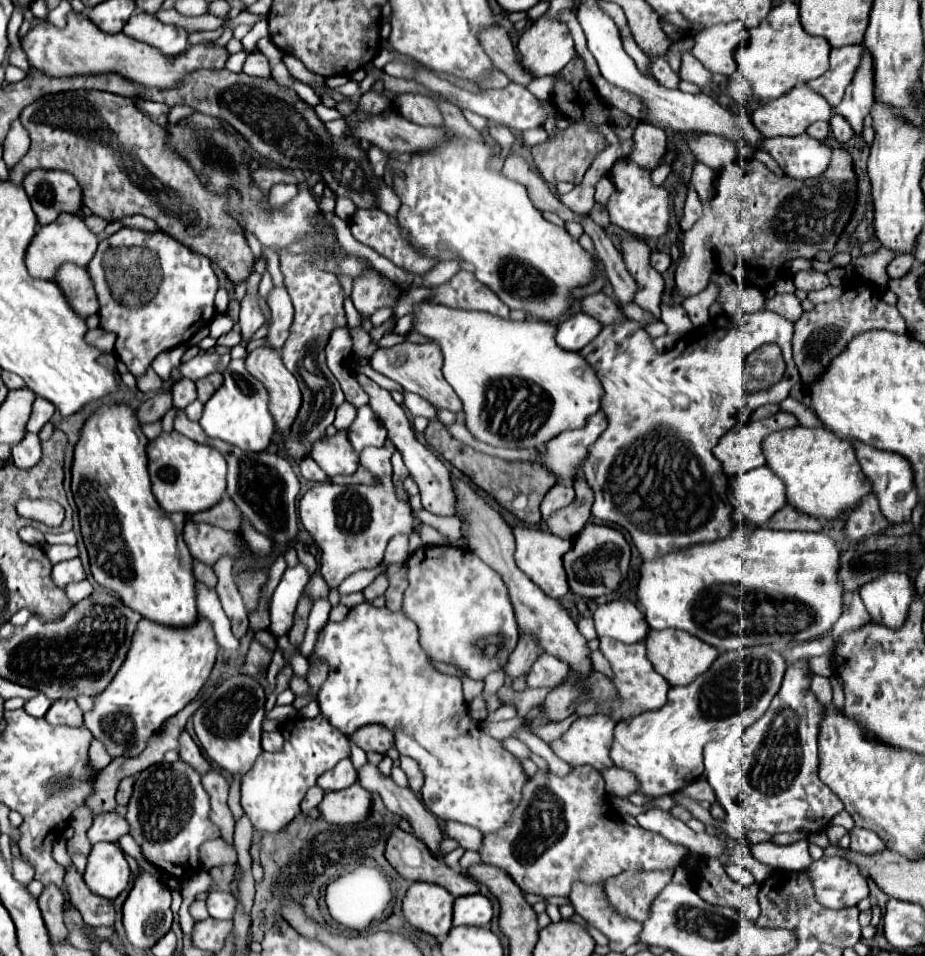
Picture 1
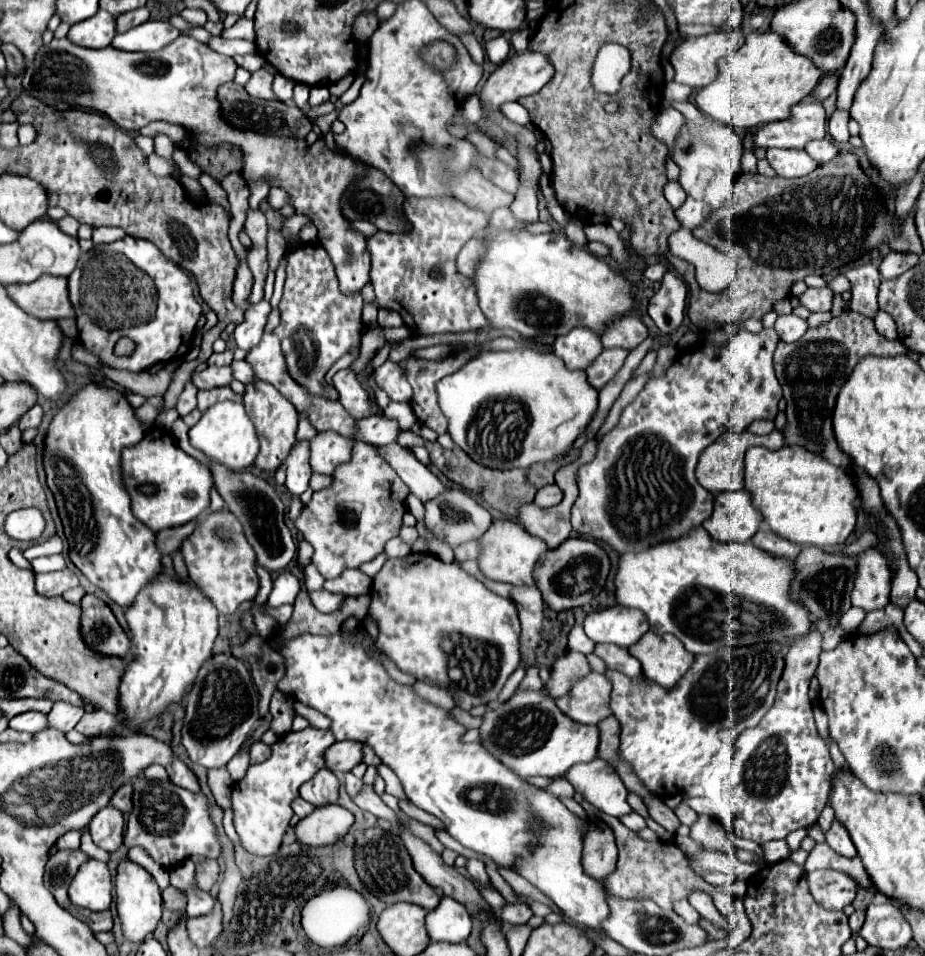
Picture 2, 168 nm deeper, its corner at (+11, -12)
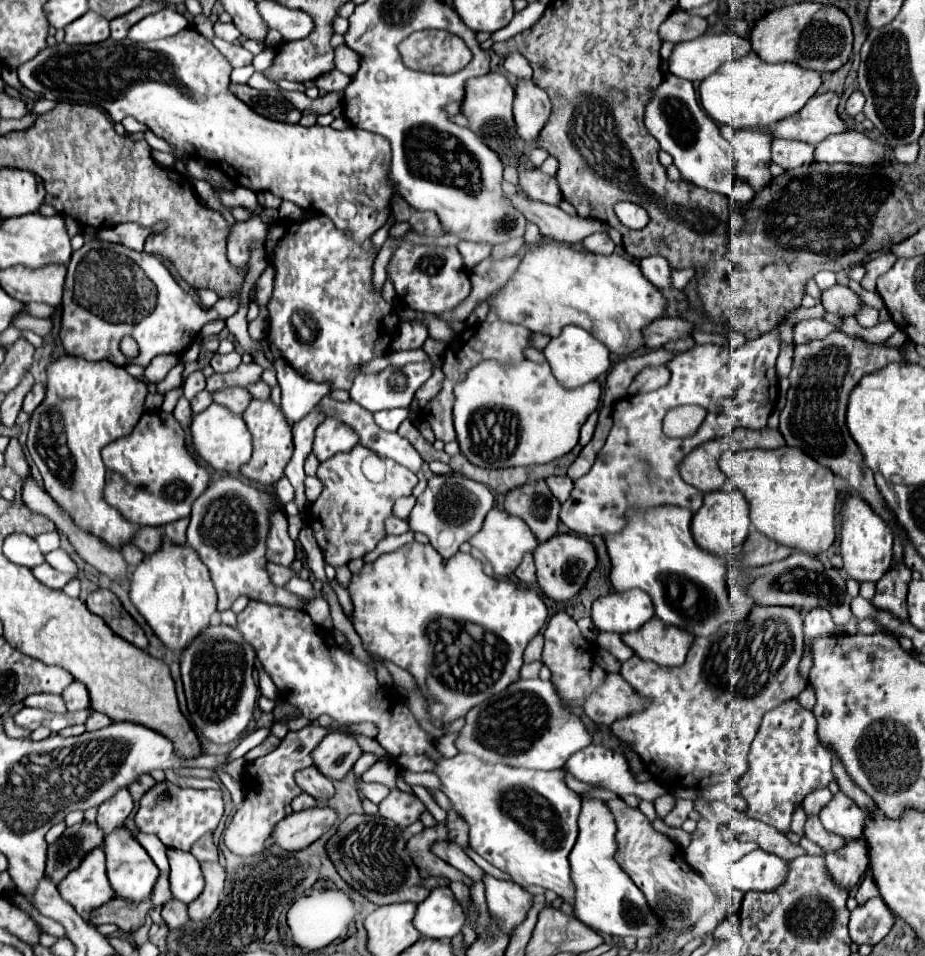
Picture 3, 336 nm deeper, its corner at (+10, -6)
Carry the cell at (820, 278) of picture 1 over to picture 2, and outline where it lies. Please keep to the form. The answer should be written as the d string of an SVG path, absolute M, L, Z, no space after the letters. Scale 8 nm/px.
M808 288L800 296L802 306L806 306L812 312L830 312L832 300L834 300L834 292L830 288Z

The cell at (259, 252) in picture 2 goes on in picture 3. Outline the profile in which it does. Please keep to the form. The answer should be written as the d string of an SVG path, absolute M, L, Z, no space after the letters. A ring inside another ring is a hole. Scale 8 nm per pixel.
M85 240L85 244L73 252L67 268L61 306L61 342L67 354L91 362L109 360L117 366L147 366L157 354L183 354L207 322L227 320L241 304L241 290L237 290L233 296L219 298L219 302L207 310L177 284L157 256L133 252L123 244L105 240ZM123 336L137 340L139 356L135 360L125 360L121 354L119 342Z

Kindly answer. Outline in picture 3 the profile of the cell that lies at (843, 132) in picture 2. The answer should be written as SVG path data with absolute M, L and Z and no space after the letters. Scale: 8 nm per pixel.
M855 90L845 102L845 112L849 116L855 116L855 114L859 114L863 110L863 104L865 104L865 96L859 90Z

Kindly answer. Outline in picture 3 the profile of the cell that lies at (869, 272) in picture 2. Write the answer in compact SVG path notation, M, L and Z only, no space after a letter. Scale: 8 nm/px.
M887 252L887 254L881 254L881 256L877 256L877 258L873 258L873 260L869 260L869 262L865 262L863 264L863 268L865 268L865 278L861 280L861 286L865 288L865 290L875 290L875 280L881 276L881 274L885 274L889 268L891 268L891 264L895 262L895 258Z

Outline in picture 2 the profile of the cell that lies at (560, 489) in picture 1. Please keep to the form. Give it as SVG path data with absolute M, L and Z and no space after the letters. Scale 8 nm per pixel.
M550 484L550 486L544 486L536 492L536 504L542 506L542 508L550 508L550 506L556 506L560 500L564 498L562 490L556 486L556 484Z

